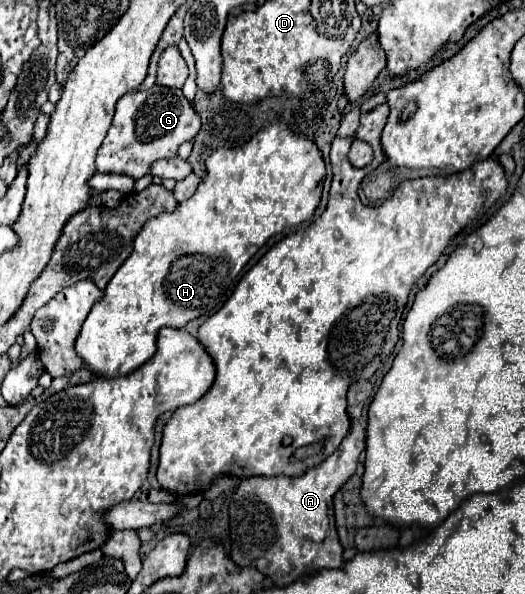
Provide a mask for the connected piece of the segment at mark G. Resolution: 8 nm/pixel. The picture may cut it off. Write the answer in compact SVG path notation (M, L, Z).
M164 86L128 92L116 104L112 126L96 154L96 170L106 174L110 172L126 174L132 176L134 180L142 178L144 174L148 174L152 162L176 156L178 146L182 142L192 140L198 132L200 132L200 116L188 104L182 92L178 94L176 90Z

